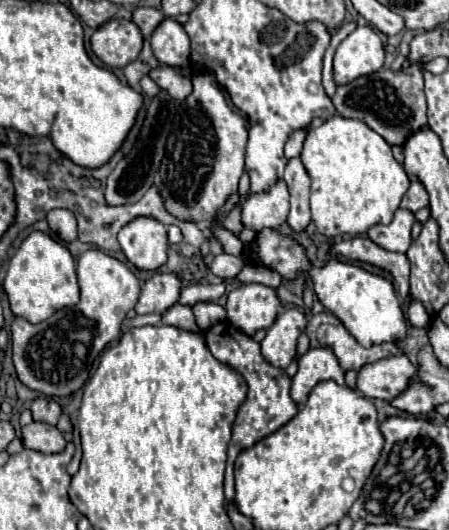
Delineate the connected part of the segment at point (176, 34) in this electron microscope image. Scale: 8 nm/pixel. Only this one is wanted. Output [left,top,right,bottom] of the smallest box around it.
[150,18,190,68]

